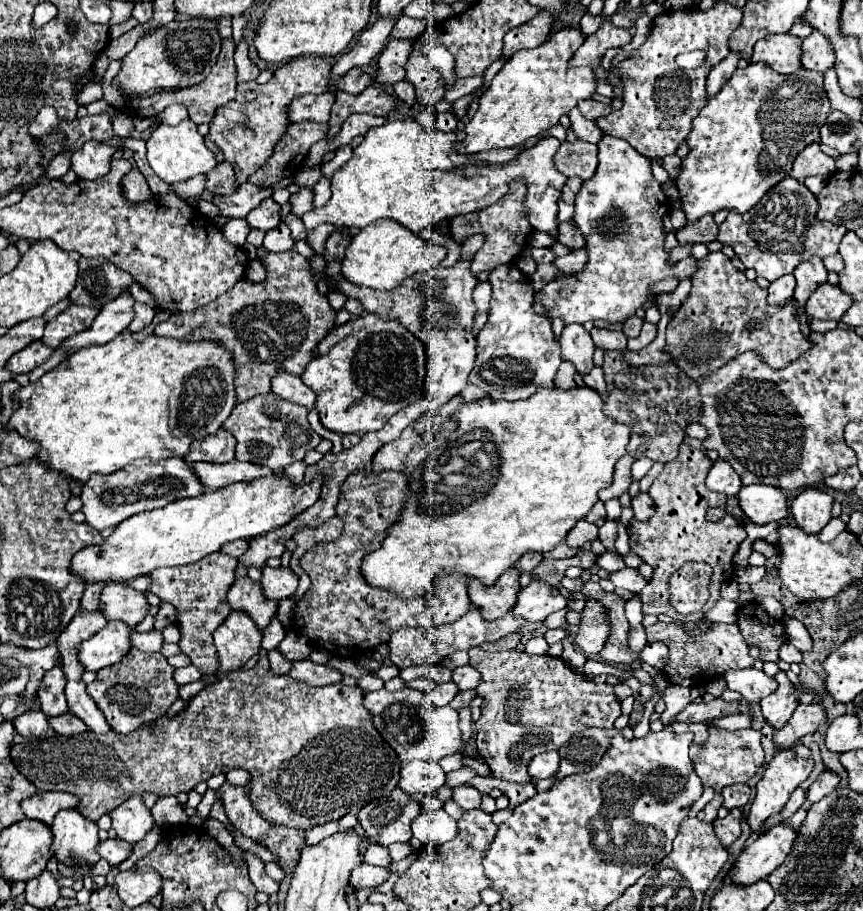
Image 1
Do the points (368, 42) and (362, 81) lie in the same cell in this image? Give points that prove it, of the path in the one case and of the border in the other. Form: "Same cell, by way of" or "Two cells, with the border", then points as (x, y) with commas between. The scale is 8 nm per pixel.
Two cells, with the border (337, 91), (334, 82), (339, 77), (344, 76), (348, 70), (361, 66)

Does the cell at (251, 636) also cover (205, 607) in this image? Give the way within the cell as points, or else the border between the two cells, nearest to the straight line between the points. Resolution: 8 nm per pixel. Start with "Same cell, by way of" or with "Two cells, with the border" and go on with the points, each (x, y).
Two cells, with the border (219, 673), (219, 656), (213, 641), (213, 633), (226, 620), (233, 609)

